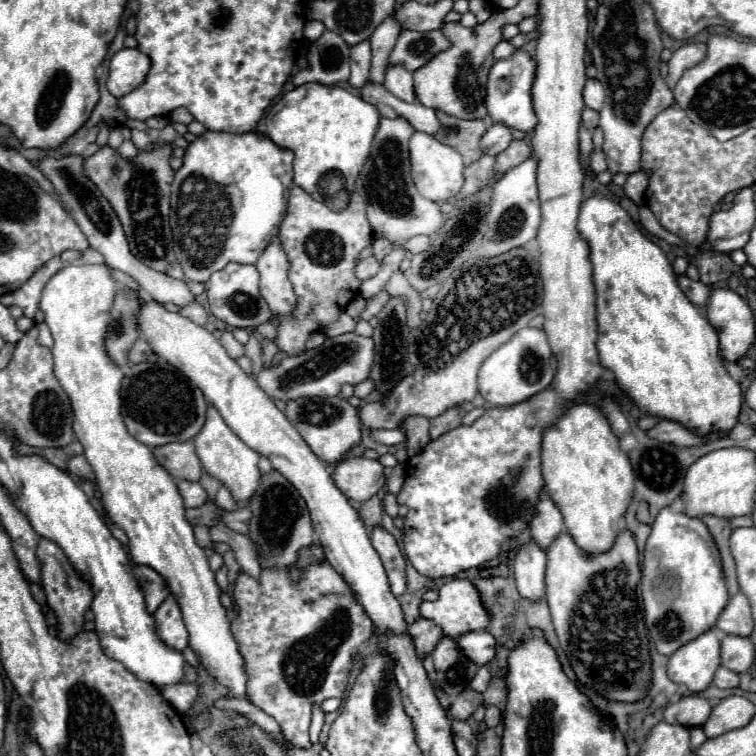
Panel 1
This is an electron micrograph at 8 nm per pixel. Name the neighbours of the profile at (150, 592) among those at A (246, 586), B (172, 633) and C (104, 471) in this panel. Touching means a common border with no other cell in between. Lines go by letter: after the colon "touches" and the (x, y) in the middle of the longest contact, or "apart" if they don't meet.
A: apart
B: touches (160, 604)
C: touches (157, 572)

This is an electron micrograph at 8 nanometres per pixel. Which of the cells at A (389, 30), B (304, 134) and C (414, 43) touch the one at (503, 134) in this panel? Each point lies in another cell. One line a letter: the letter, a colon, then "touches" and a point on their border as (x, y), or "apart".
A: apart
B: apart
C: apart

